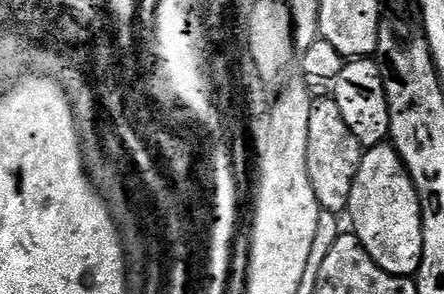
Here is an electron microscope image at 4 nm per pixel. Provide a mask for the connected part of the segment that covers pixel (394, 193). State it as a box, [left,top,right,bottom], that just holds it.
[346,144,424,278]

